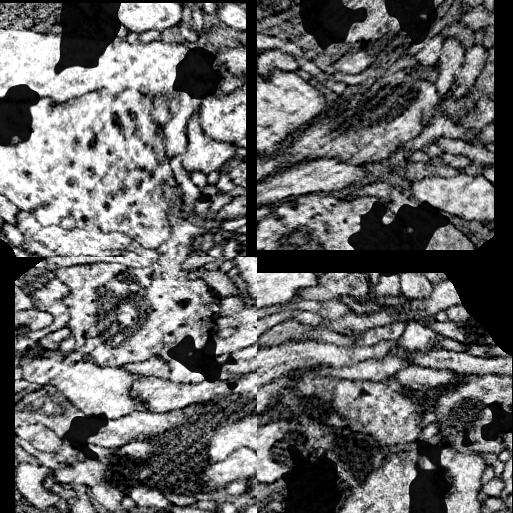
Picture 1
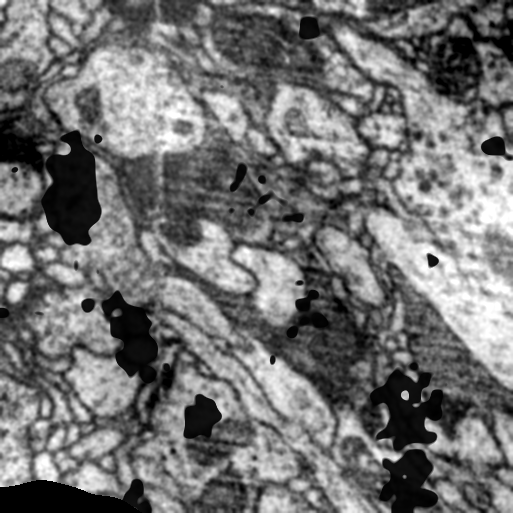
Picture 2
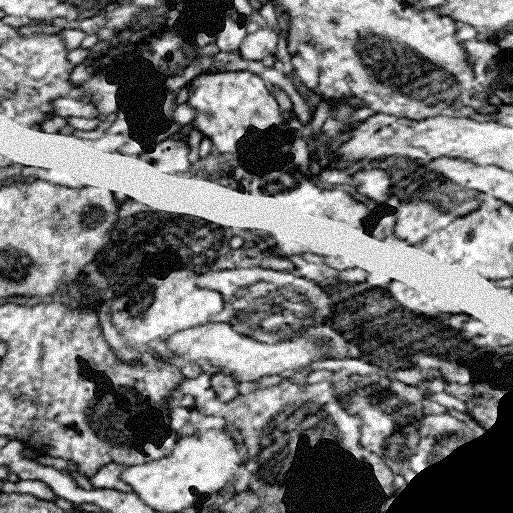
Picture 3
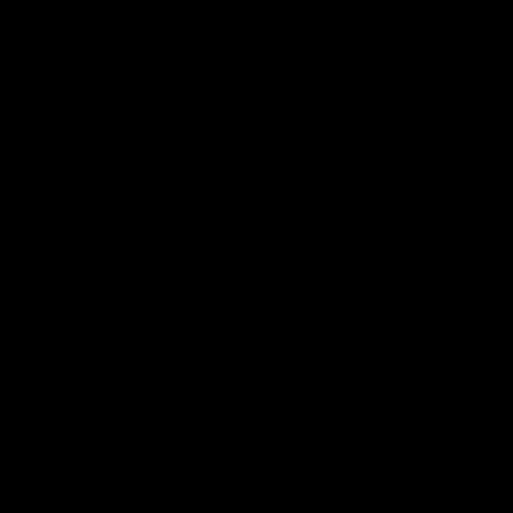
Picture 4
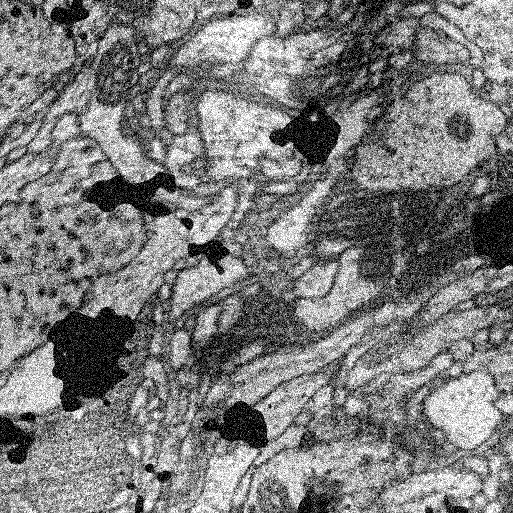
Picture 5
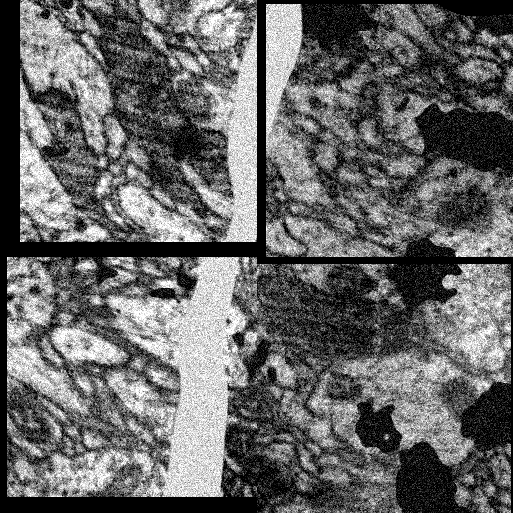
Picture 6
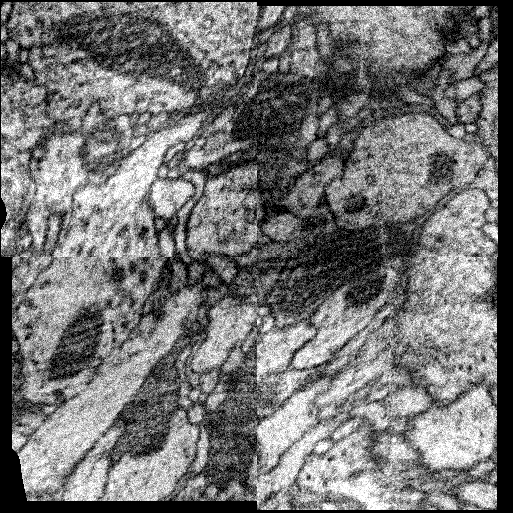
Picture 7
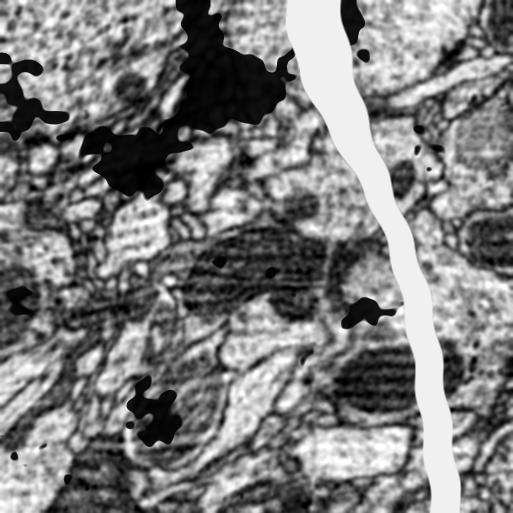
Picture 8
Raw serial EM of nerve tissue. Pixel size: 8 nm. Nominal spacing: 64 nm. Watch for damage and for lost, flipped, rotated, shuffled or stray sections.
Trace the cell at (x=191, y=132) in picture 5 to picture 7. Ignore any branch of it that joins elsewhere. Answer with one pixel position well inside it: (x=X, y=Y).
(x=166, y=199)

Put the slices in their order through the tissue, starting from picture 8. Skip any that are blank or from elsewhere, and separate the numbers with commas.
8, 3, 6, 7, 2, 1, 5

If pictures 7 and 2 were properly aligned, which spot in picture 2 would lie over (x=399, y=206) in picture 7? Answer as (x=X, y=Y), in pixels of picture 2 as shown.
(x=138, y=144)

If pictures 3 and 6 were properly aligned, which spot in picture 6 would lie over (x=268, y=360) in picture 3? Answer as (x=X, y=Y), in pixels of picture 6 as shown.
(x=284, y=136)

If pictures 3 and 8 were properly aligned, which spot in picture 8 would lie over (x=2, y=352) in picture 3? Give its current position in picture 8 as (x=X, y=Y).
(x=454, y=247)

